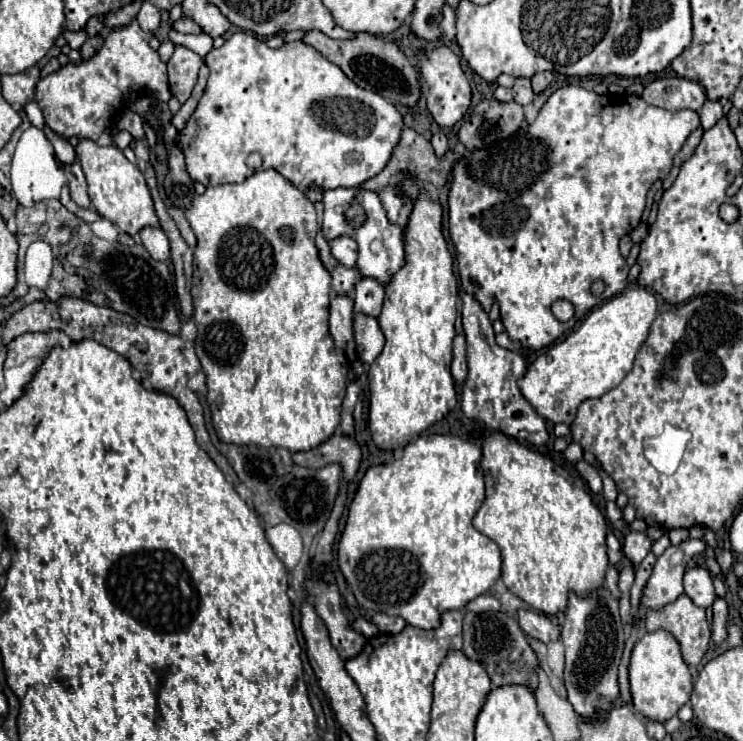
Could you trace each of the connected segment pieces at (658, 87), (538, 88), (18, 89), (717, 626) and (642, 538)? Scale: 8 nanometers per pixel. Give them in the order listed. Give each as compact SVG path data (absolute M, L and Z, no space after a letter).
M661 78L655 80L651 84L645 86L641 98L647 104L665 108L665 110L683 110L683 108L691 108L691 110L699 110L703 106L703 102L707 100L703 86L699 86L697 82L691 82L687 78Z
M547 70L547 72L539 72L539 74L535 74L533 78L531 78L531 82L533 82L533 92L535 94L539 94L539 92L543 92L545 88L547 88L547 84L551 82L551 72Z
M33 66L21 74L13 76L1 76L1 84L5 88L5 98L13 108L25 108L35 96L35 86L41 80L41 68Z
M717 598L713 604L713 644L719 646L727 638L727 602L723 598Z
M629 532L623 542L623 554L637 566L651 550L653 540L647 536L647 532Z

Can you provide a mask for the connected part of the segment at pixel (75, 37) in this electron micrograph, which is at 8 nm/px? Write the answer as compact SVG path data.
M65 30L65 38L67 38L67 42L69 42L69 46L73 50L79 50L83 46L83 42L87 40L87 32L85 30L81 30L81 32L69 32L69 30Z

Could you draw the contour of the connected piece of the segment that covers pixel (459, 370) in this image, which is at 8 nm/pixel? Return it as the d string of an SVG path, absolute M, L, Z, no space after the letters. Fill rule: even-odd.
M459 334L453 344L453 364L451 364L451 374L457 384L463 384L467 378L467 360L465 360L465 336Z

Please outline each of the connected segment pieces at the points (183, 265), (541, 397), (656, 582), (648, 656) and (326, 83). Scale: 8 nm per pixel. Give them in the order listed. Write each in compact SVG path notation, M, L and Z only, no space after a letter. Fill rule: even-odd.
M151 164L147 166L145 178L147 178L147 184L149 184L153 200L155 200L155 212L161 220L161 228L165 230L165 234L169 236L169 242L171 242L171 260L173 260L173 266L175 266L177 294L179 294L179 302L181 302L181 312L183 312L183 316L191 316L193 304L191 304L189 290L191 290L191 274L193 274L193 250L181 238L175 222L171 220L171 216L167 214L167 210L165 210L161 198L159 198L159 192L157 192L157 186L155 186L155 172L153 172Z
M627 288L625 292L605 300L601 306L593 308L589 312L589 316L583 320L583 324L571 332L565 340L553 344L545 354L541 354L539 358L543 360L535 360L529 368L527 374L519 380L519 388L521 394L527 398L527 402L531 402L531 406L535 408L535 412L551 422L563 422L563 424L571 424L577 408L583 400L589 398L599 398L603 396L607 390L613 390L623 378L625 374L631 370L633 360L639 352L639 348L645 344L647 336L649 336L649 328L653 324L653 320L657 318L657 298L651 290L647 288Z
M687 540L679 546L669 546L657 558L647 588L643 590L641 604L651 610L659 610L669 602L675 602L677 596L683 594L683 564L703 550L703 540Z
M665 630L645 632L643 638L635 644L629 664L629 680L631 680L631 696L635 710L639 710L649 720L657 722L665 722L671 716L675 716L679 708L687 704L693 692L691 672L681 656L679 642L671 632Z
M235 32L219 50L211 50L205 58L211 74L205 94L201 96L185 130L179 132L179 146L185 154L191 180L205 186L239 184L247 178L245 164L251 152L263 156L263 168L277 170L311 202L323 200L323 190L359 188L365 180L377 176L389 162L403 130L399 110L383 96L359 88L339 66L323 58L305 42L287 42L271 50L263 40L249 32ZM311 186L319 186L313 190Z

